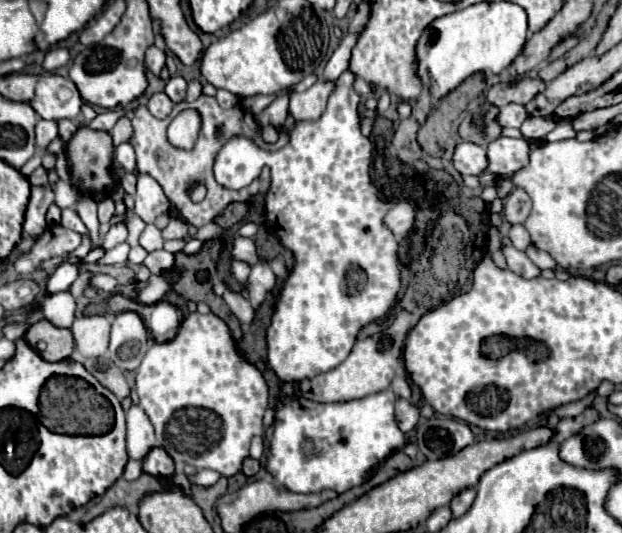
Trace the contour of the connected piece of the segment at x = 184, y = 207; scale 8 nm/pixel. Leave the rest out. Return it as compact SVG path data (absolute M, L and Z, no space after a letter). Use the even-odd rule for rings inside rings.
M199 96L197 100L193 102L179 102L175 104L173 112L163 118L163 120L157 120L149 110L147 106L139 106L135 110L135 118L133 118L133 138L131 138L131 144L137 152L137 170L141 174L149 174L153 176L165 196L169 198L169 202L177 208L179 216L183 216L189 224L193 224L195 228L211 222L217 214L221 214L229 202L245 202L257 194L265 194L269 190L269 168L265 166L261 176L257 180L253 180L251 186L245 186L241 190L229 190L229 188L219 188L221 184L215 182L215 176L213 176L213 160L215 160L215 154L221 150L221 144L225 144L227 140L231 140L233 136L245 136L245 138L251 138L257 146L269 150L269 152L275 152L277 148L283 148L287 142L289 142L289 136L285 130L281 130L281 136L275 144L267 144L261 140L261 128L259 124L253 120L253 116L249 112L245 112L241 106L233 106L229 110L223 110L217 100L213 96ZM183 108L197 108L201 112L201 118L203 118L203 126L201 126L201 132L199 132L199 138L197 138L197 144L193 150L179 150L175 146L169 144L167 140L167 126L169 126L169 120L173 120L173 116L177 116L179 110ZM195 182L205 182L207 184L207 196L203 202L199 204L193 204L189 194L185 192L187 186L195 184Z

